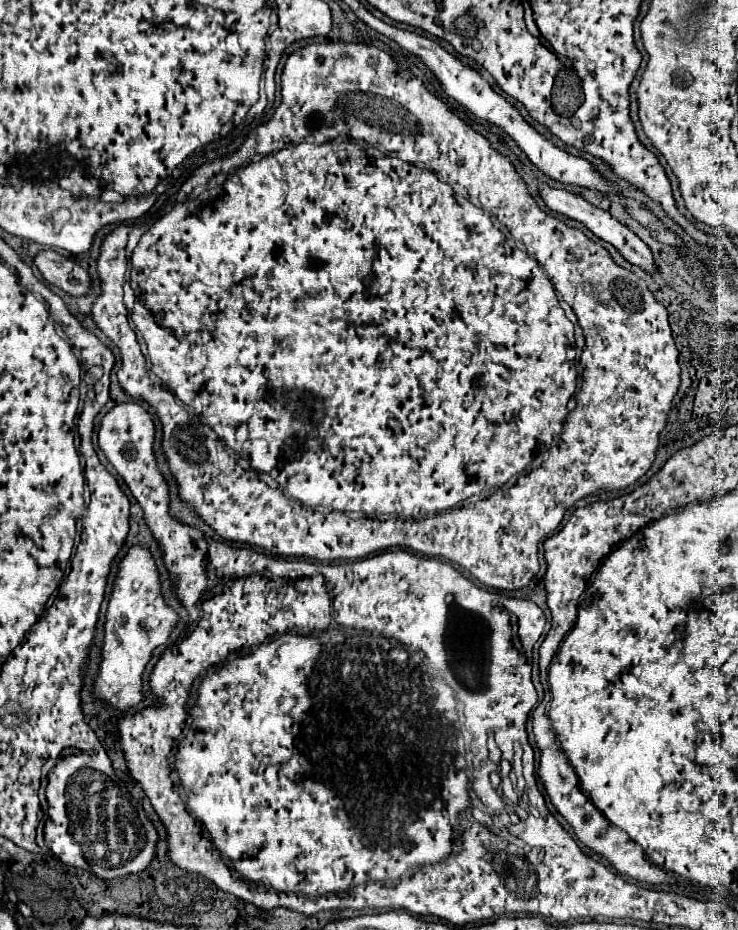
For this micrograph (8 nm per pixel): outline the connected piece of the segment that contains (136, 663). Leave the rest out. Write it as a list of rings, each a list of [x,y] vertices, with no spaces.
[[[132,547],[120,563],[120,571],[116,575],[114,591],[108,603],[102,663],[94,681],[96,695],[120,711],[140,703],[142,671],[150,659],[150,653],[156,645],[162,645],[168,639],[172,627],[178,623],[178,615],[164,603],[158,589],[160,581],[152,555],[142,547]]]

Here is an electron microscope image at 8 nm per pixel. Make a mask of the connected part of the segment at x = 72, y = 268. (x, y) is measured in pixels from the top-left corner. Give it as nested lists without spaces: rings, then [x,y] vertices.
[[[54,249],[40,251],[34,257],[34,265],[50,285],[64,289],[70,295],[86,295],[90,289],[90,275]]]

